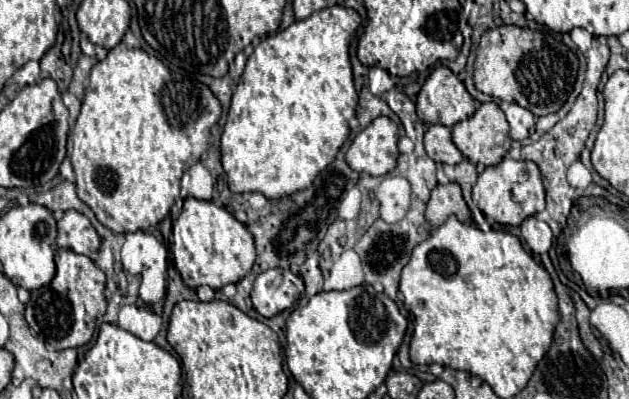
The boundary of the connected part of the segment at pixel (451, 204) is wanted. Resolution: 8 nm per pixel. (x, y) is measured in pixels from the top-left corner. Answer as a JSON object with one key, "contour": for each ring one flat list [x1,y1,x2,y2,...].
{"contour":[[449,183,449,185,437,185,431,193,431,199,427,203,427,211,425,217,433,227,439,227,441,223,445,223,445,219,449,215,455,215,461,223,469,223,471,219,471,211,461,195,461,187,457,187,457,183]]}

